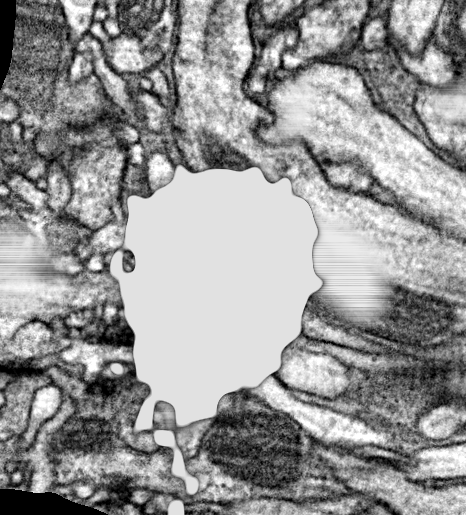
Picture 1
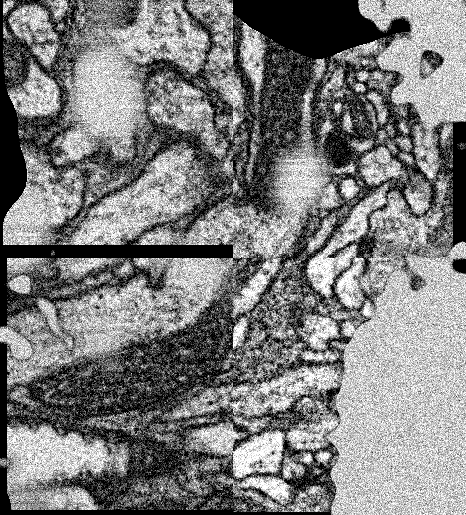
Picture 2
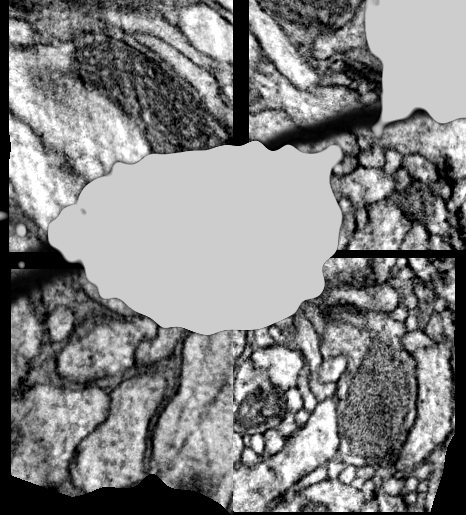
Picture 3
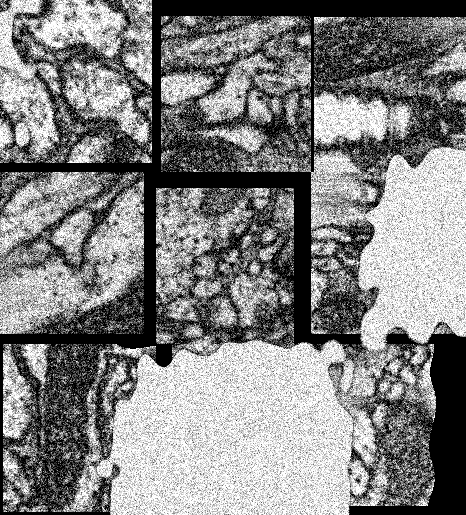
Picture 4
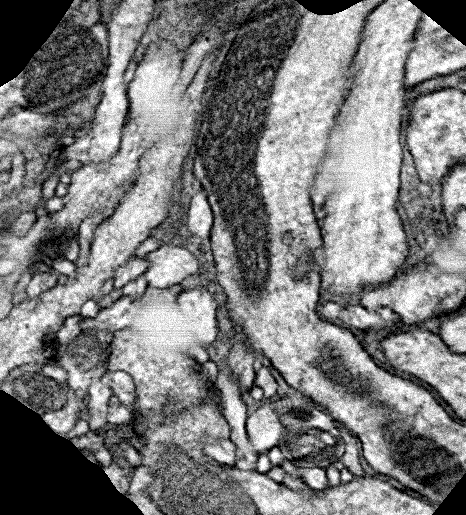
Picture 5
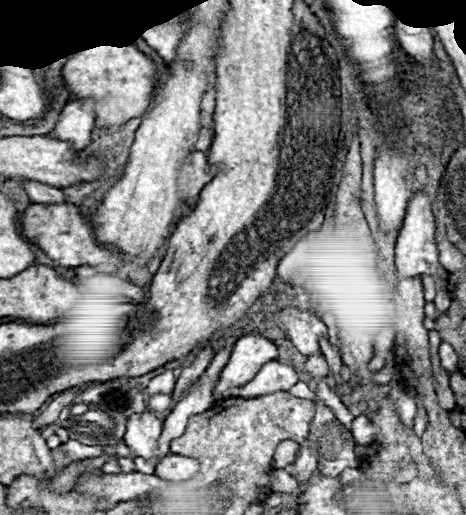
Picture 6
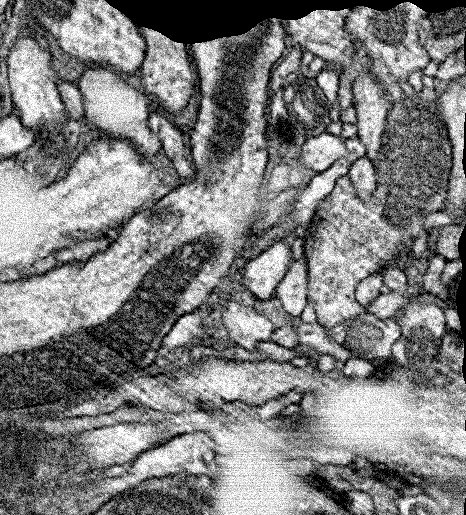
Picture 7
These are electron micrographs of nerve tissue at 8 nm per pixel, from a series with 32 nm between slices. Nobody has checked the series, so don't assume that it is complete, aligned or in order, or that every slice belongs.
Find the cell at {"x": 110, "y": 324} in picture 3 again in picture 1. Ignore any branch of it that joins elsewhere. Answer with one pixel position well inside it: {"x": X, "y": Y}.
{"x": 325, "y": 30}

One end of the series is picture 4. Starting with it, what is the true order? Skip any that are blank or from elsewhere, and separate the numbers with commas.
4, 2, 6, 7, 5, 1, 3

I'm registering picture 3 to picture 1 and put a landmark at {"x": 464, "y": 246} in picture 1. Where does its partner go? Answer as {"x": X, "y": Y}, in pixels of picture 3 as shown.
{"x": 42, "y": 132}

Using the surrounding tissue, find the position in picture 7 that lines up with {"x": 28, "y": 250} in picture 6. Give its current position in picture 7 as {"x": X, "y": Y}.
{"x": 123, "y": 71}

